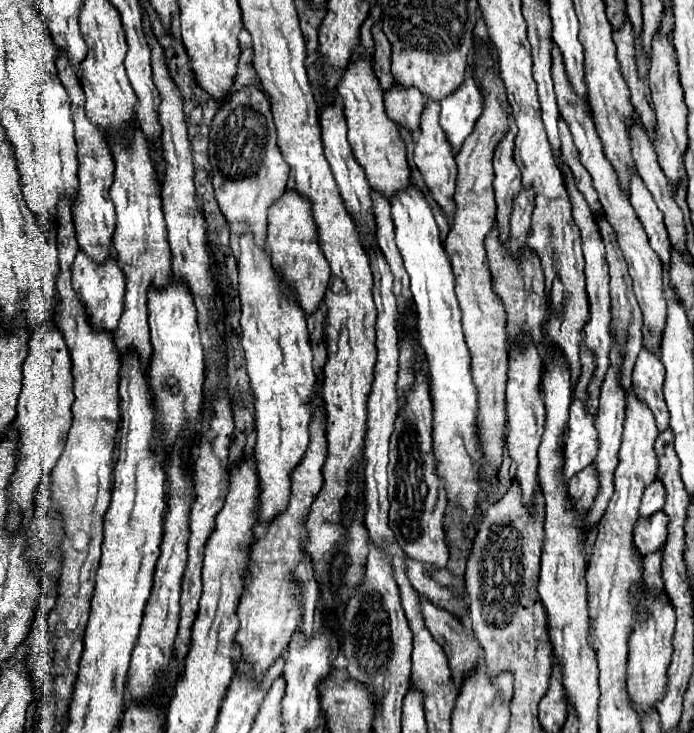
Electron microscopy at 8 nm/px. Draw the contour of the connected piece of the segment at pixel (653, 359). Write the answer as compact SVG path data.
M646 348L640 350L640 356L636 360L632 382L636 386L636 392L642 396L642 400L650 406L650 410L656 416L658 432L664 432L668 428L668 408L662 396L662 382L664 382L664 366L656 354L650 354Z

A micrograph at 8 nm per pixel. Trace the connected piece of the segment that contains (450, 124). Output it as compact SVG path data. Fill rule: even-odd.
M468 68L464 84L452 92L452 96L440 102L440 126L454 154L462 148L466 136L474 130L476 118L482 114L482 100L482 92L472 78L472 68Z

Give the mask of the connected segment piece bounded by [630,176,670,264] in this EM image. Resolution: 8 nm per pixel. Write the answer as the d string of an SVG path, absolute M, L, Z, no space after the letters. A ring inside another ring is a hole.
M632 176L630 182L630 204L640 220L640 224L646 230L648 242L652 246L652 250L658 254L658 258L662 260L662 264L668 264L670 256L668 256L668 248L670 248L670 240L662 222L662 212L656 208L652 194L648 192L648 188L644 186L640 176Z

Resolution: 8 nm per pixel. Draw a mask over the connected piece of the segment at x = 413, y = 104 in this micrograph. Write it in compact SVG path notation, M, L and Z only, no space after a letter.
M394 84L386 94L384 94L384 104L388 118L396 122L398 126L408 128L410 132L420 130L420 116L426 106L424 96L416 88L402 88Z

